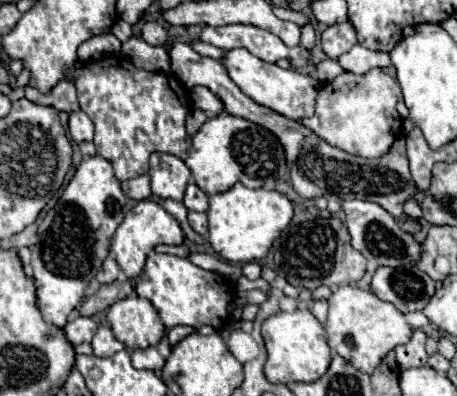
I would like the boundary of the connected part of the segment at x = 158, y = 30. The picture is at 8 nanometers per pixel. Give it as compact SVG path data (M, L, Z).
M145 22L141 34L143 34L143 40L153 46L163 46L167 42L167 30L157 22Z

